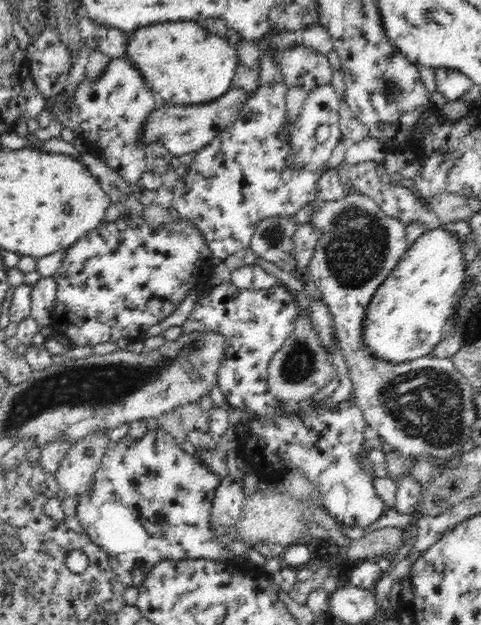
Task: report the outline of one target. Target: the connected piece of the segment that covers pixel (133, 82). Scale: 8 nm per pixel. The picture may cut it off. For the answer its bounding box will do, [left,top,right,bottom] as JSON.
[51,57,159,184]

